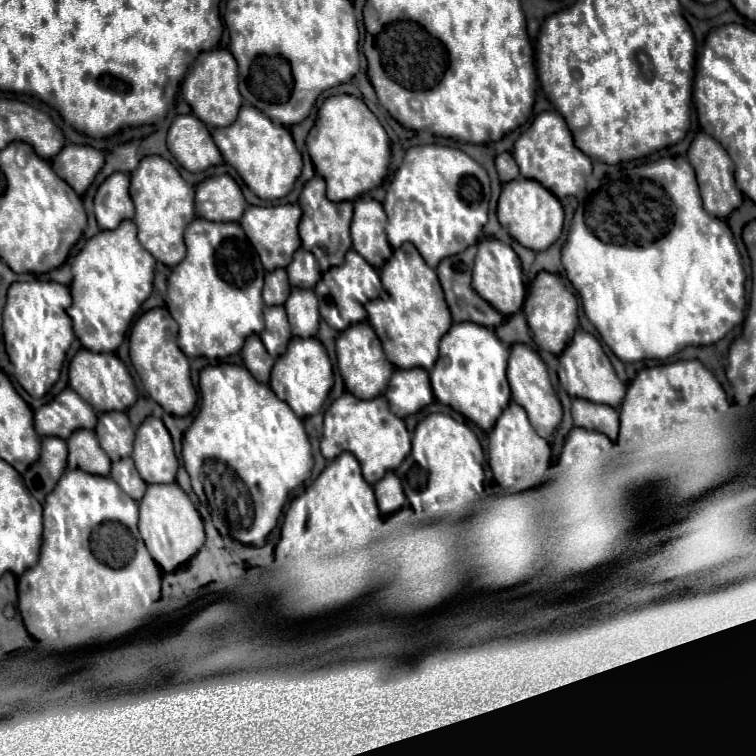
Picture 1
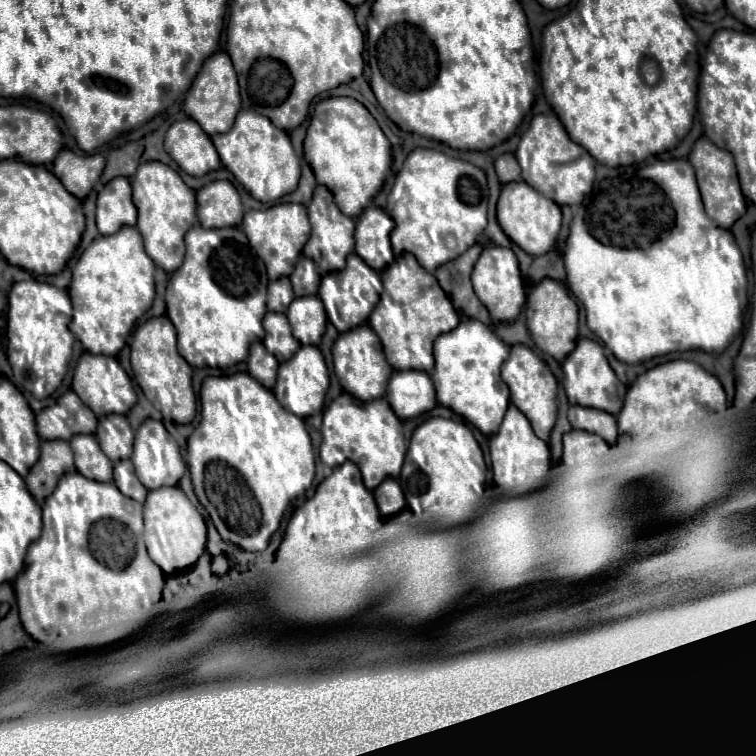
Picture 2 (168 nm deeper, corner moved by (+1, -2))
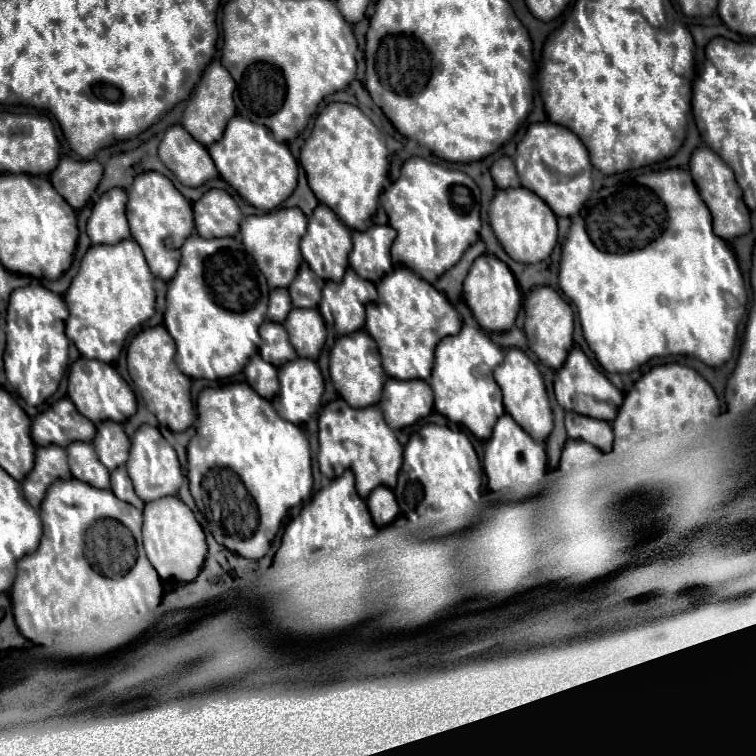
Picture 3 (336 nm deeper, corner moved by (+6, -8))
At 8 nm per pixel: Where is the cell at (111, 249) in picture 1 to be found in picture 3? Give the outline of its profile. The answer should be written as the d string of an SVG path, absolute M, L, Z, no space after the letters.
M128 238L114 246L90 246L80 262L80 270L72 280L64 300L70 310L70 318L66 320L66 336L76 344L80 354L84 358L94 358L100 362L114 362L122 352L128 332L154 316L154 304L156 304L154 276L144 260L138 242Z

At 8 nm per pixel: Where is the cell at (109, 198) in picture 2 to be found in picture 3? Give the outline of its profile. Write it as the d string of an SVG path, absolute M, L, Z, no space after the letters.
M112 188L100 196L88 218L88 236L92 244L118 244L118 240L130 238L130 228L126 222L126 192L122 188Z

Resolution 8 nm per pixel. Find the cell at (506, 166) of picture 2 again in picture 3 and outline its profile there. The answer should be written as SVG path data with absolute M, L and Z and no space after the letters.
M508 156L498 158L492 164L490 172L492 172L492 178L494 178L498 188L518 188L520 186L520 178L518 178L518 172L516 172L516 166Z

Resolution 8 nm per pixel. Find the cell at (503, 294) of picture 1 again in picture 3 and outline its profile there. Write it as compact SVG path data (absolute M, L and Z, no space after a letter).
M482 254L478 260L474 260L464 280L462 296L482 330L506 332L514 326L514 320L520 310L520 290L510 268L502 260L498 260L494 254Z

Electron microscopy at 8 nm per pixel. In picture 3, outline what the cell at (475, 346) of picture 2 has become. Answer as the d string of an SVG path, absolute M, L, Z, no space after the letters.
M464 324L454 336L446 336L436 346L436 362L428 380L434 392L434 408L454 424L462 424L476 438L488 440L496 420L504 414L502 392L492 370L502 364L504 352L476 324Z

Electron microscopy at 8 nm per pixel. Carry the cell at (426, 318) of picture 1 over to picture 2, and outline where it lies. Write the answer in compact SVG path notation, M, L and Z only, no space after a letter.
M401 254L387 270L381 272L383 294L375 306L369 324L379 334L387 362L395 370L433 370L433 342L439 334L451 332L459 324L451 300L441 290L433 274L423 270L413 254Z

